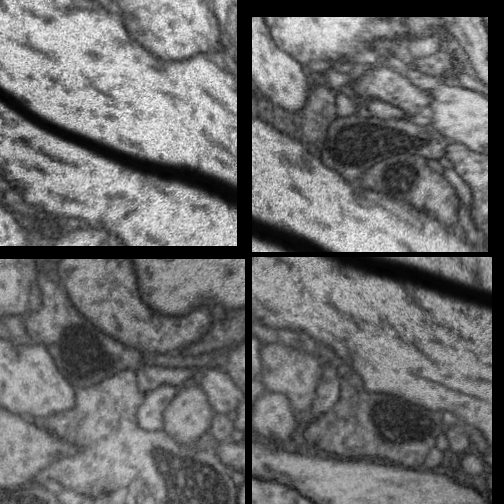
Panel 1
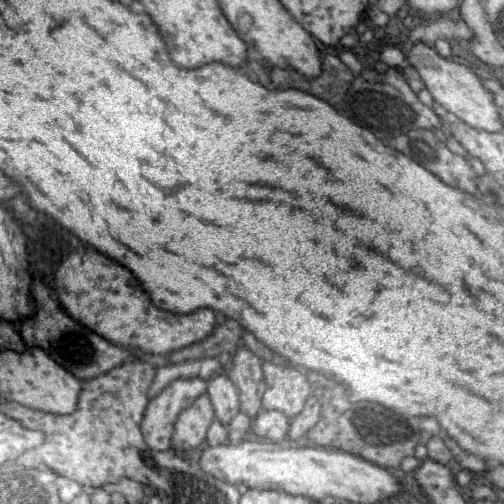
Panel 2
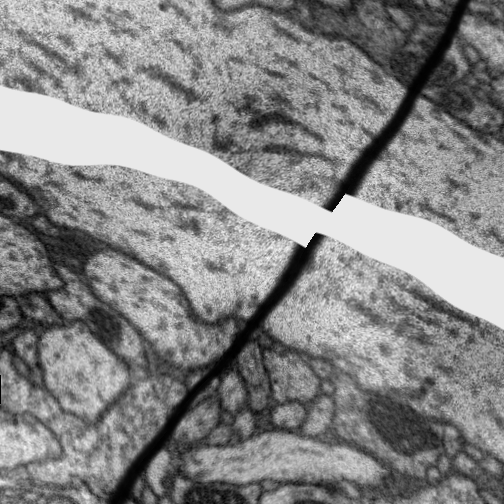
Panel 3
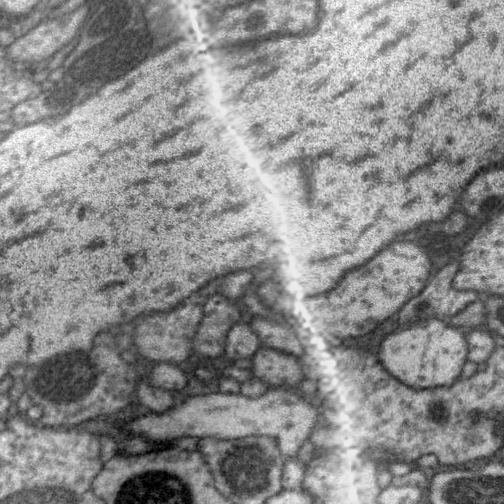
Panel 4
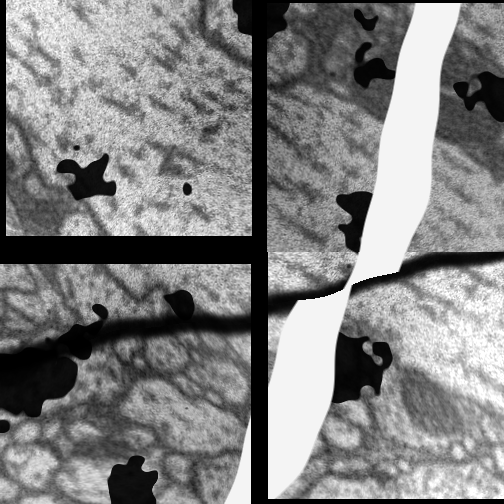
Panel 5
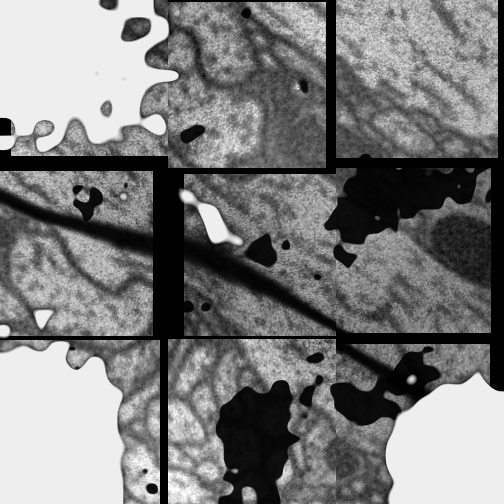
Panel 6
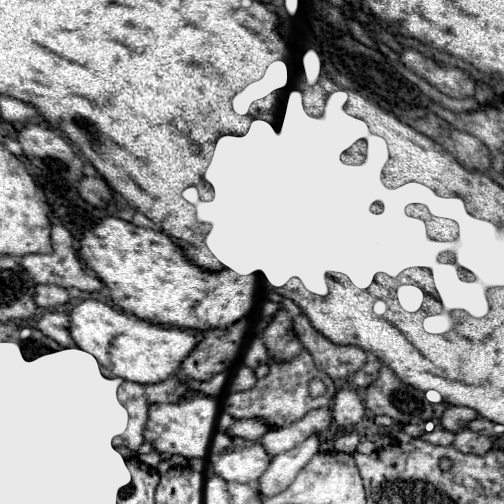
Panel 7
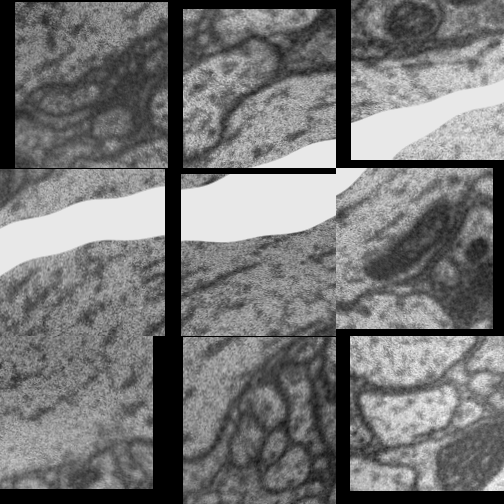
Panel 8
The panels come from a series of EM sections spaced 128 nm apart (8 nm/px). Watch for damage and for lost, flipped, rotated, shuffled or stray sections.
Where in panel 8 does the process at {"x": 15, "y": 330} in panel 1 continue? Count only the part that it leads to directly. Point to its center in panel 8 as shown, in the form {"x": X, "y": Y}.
{"x": 483, "y": 383}

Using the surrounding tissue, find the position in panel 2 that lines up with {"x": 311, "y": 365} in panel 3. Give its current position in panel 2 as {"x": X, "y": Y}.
{"x": 309, "y": 381}

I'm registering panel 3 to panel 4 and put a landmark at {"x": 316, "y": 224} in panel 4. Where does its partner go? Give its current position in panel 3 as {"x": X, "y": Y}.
{"x": 192, "y": 245}

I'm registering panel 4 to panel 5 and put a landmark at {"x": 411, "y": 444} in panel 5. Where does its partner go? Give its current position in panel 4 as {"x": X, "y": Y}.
{"x": 96, "y": 410}

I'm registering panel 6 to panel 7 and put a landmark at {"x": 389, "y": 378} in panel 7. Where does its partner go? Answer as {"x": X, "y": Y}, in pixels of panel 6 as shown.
{"x": 324, "y": 429}

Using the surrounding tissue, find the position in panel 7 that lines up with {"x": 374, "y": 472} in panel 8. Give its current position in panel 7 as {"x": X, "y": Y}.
{"x": 163, "y": 411}

